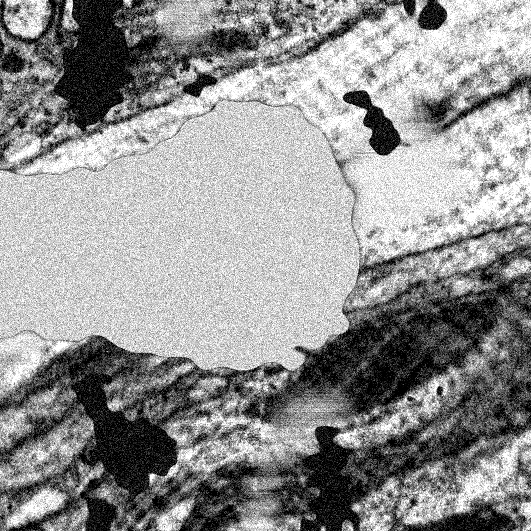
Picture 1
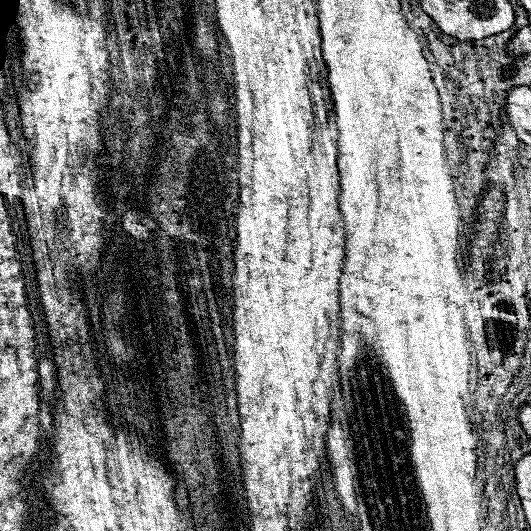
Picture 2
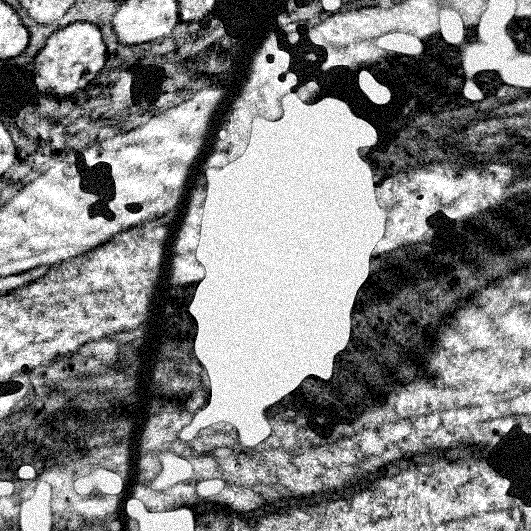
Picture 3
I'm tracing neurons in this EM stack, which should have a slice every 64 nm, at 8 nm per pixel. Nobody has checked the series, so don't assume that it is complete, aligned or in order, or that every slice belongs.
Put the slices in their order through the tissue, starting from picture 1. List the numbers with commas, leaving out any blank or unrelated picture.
1, 2, 3

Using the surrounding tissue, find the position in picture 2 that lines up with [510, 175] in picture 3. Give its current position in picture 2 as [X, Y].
[278, 527]

